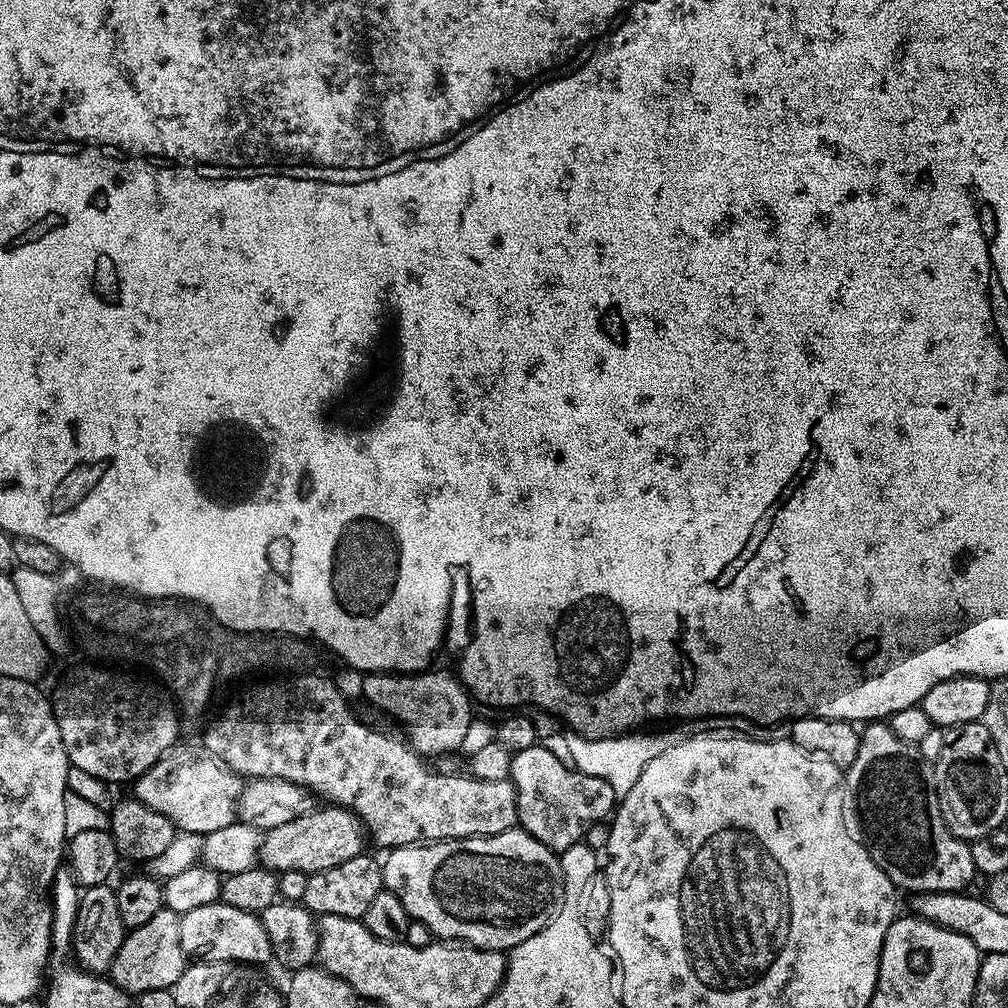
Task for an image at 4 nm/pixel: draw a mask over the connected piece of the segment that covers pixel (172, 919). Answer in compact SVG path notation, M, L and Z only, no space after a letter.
M167 910L156 912L146 926L131 929L110 961L112 983L129 994L171 988L186 967L186 957L178 938L179 929L180 916Z

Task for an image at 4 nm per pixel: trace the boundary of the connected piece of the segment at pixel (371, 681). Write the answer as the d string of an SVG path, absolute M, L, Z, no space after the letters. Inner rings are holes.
M425 670L419 674L368 674L363 677L364 696L376 708L389 712L408 727L407 743L425 757L457 751L474 719L470 696L455 675ZM436 688L445 688L439 692Z

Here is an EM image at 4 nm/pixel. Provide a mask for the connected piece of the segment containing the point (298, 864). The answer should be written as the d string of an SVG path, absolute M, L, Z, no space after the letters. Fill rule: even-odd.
M339 806L325 807L325 812L313 810L282 826L267 829L261 835L258 860L263 867L281 872L321 872L330 870L350 858L361 855L366 845L366 830L360 819L349 808Z

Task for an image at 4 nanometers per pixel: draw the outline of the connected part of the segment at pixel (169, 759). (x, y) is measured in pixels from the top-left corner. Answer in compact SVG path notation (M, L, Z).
M180 746L137 777L134 787L135 799L141 800L147 808L165 816L181 833L197 832L197 837L203 838L234 823L242 780L203 747Z

